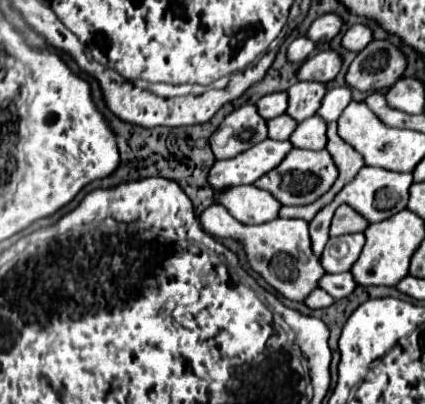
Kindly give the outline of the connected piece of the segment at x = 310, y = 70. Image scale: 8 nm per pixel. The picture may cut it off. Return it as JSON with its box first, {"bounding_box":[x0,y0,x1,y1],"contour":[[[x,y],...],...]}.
{"bounding_box":[297,49,341,83],"contour":[[[327,49],[311,55],[297,71],[297,81],[319,81],[329,83],[341,69],[341,57],[337,51]]]}

